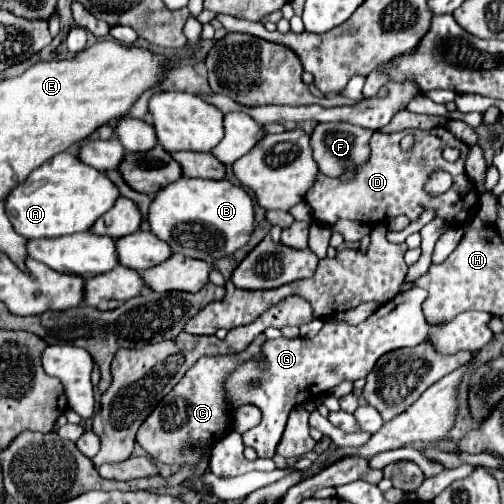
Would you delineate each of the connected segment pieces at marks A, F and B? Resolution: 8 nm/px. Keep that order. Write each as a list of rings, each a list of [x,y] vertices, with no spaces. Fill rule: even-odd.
[[[59,153],[35,169],[25,183],[7,197],[7,215],[17,233],[27,239],[61,237],[89,231],[93,223],[105,215],[117,201],[117,185],[101,171],[85,165],[77,155]]]
[[[319,123],[313,131],[313,157],[319,165],[319,171],[327,177],[341,177],[347,171],[353,171],[369,161],[369,139],[373,131],[351,125],[351,123]]]
[[[181,177],[153,197],[147,219],[151,231],[167,241],[173,253],[203,261],[233,255],[249,243],[255,231],[255,207],[251,195],[241,185],[227,179],[211,181]]]

